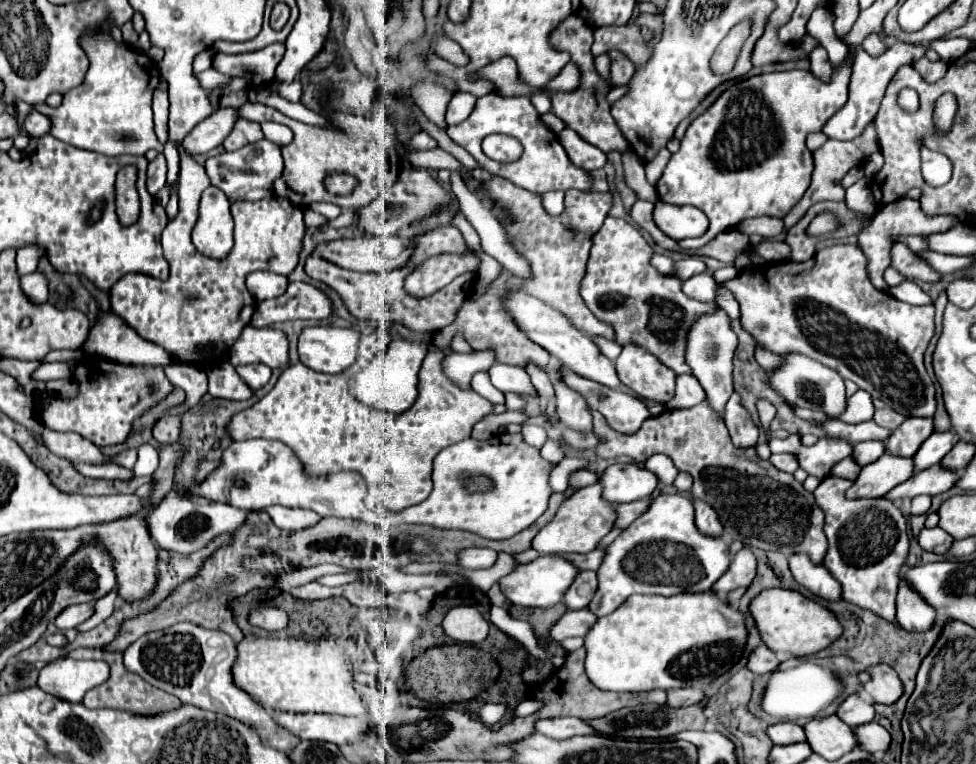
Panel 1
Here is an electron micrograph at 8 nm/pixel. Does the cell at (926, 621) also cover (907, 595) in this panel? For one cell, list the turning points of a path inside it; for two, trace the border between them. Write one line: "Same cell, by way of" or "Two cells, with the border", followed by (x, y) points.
Same cell, by way of (910, 612)

